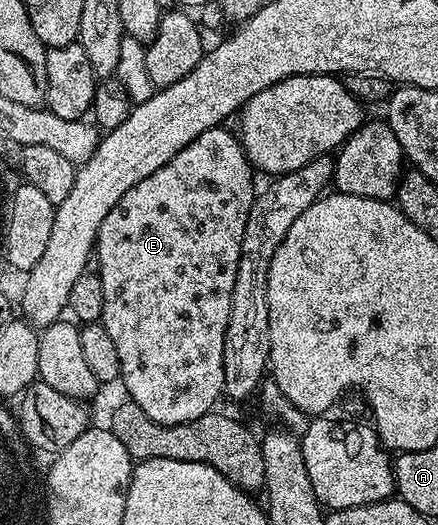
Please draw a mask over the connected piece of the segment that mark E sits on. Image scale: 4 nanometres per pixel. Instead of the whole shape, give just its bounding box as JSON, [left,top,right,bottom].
[95,127,257,425]

